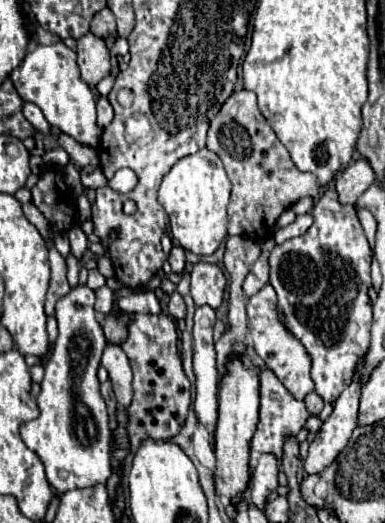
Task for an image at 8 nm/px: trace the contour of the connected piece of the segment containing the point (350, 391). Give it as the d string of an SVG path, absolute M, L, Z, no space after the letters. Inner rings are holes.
M362 356L356 362L354 374L352 374L346 390L338 396L338 400L334 402L334 410L332 410L330 418L322 424L322 428L316 434L316 438L312 440L310 450L308 450L308 458L304 460L304 472L306 474L318 474L326 466L330 466L336 460L336 456L346 448L346 444L348 444L348 440L352 436L352 430L358 426L358 404L360 404L360 394L362 394L362 368L364 366L366 366L366 356Z

